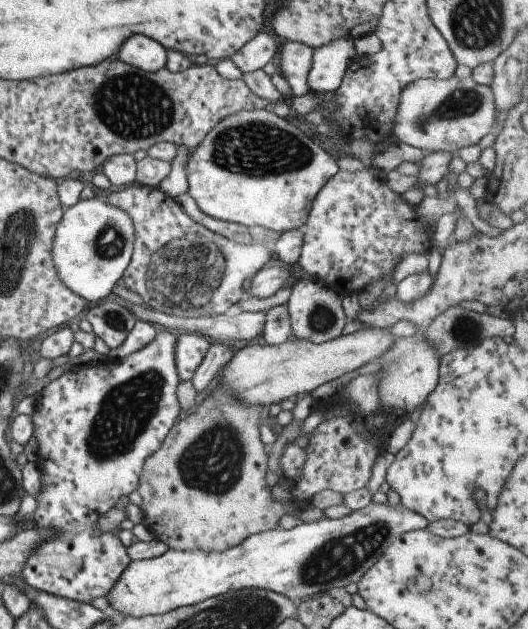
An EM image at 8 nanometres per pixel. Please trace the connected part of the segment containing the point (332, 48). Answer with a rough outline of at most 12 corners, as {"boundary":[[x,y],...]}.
{"boundary":[[351,37],[315,50],[308,91],[327,95],[359,57]]}

